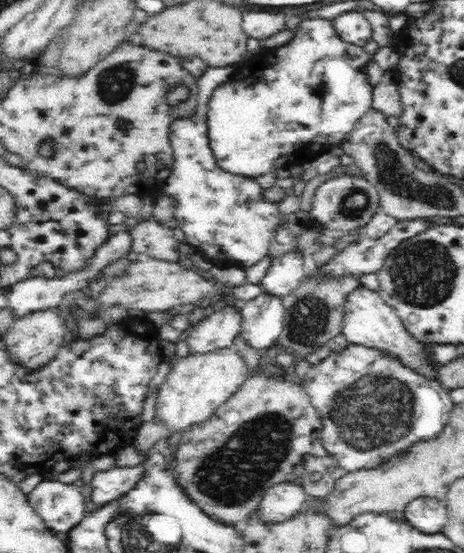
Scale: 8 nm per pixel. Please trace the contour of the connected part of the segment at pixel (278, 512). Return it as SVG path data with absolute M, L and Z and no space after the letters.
M283 481L273 485L264 493L258 513L260 519L267 523L282 523L294 514L306 511L311 501L304 486L295 481Z

